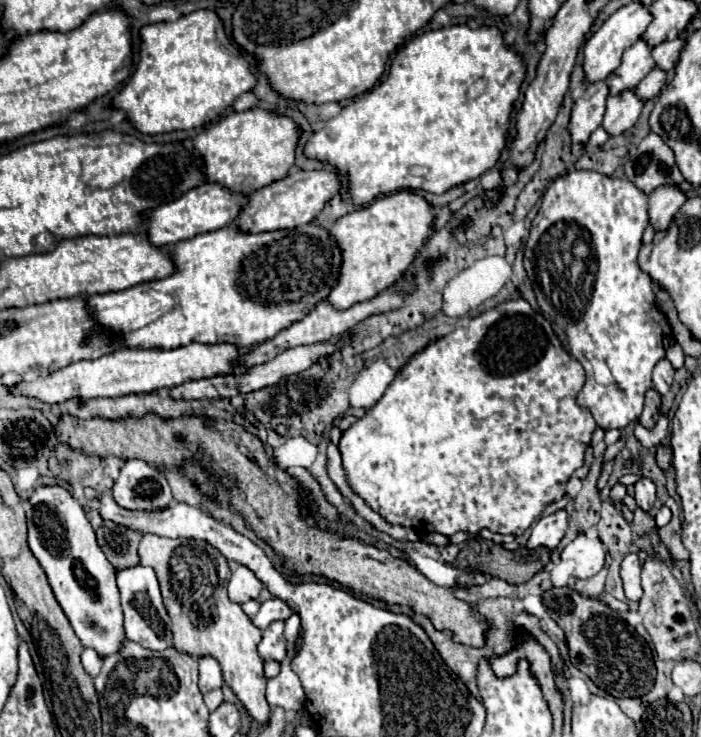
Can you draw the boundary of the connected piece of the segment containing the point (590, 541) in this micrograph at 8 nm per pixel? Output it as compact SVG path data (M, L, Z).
M583 534L565 546L561 558L573 564L575 578L591 578L605 566L607 552L599 538L587 538Z

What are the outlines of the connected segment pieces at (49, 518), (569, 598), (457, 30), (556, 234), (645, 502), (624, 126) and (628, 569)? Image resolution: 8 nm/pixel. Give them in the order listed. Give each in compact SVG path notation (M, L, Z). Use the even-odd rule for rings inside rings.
M41 486L33 492L33 496L25 504L27 512L27 526L29 526L29 548L39 560L41 568L47 574L47 580L53 588L53 594L63 608L67 620L71 622L77 638L85 648L93 648L101 658L111 656L111 652L119 652L123 648L123 610L119 602L119 588L115 584L115 568L103 556L97 540L95 530L87 522L79 502L69 494L69 490L61 486Z
M551 588L543 594L549 616L565 630L571 662L601 690L615 698L645 696L655 684L655 662L647 642L607 604L585 598L571 588Z
M463 24L425 32L397 50L385 80L357 100L345 104L335 118L313 132L303 154L345 172L349 196L355 206L367 206L371 200L397 190L443 194L453 186L479 178L499 160L505 148L509 114L519 96L523 74L523 60L503 44L503 36L497 28L471 30ZM477 80L485 80L485 90L471 100L467 98L467 90Z
M575 170L575 172L569 172L565 176L559 176L545 192L543 196L543 202L541 202L541 208L539 212L535 214L533 222L531 222L531 228L529 228L529 238L525 242L525 254L523 254L523 266L525 266L525 272L531 280L531 286L533 286L533 292L535 292L535 298L537 298L537 304L539 308L551 316L555 320L555 324L565 332L567 336L567 346L569 346L569 352L583 364L585 372L587 372L587 382L583 386L583 390L579 392L577 396L577 404L587 408L597 426L603 428L603 430L611 430L611 428L625 428L629 422L637 420L641 416L641 410L643 410L643 400L645 400L645 392L653 386L651 384L651 372L653 372L653 366L665 358L665 350L667 346L673 342L673 334L671 334L671 326L665 318L665 314L657 308L657 300L655 300L655 290L653 290L653 280L649 278L647 272L643 272L637 264L637 254L639 254L639 248L641 248L641 236L643 236L643 230L647 226L647 196L633 184L629 182L627 178L611 178L611 176L605 176L605 174L599 174L599 172L591 172L591 170ZM597 358L601 362L605 362L613 374L613 380L615 384L613 386L601 386L595 382L593 378L593 368L591 368L591 360Z
M639 478L635 482L635 494L633 498L637 500L637 506L643 510L649 510L655 502L655 484L651 482L651 478Z
M633 90L621 92L617 96L609 96L601 128L609 136L623 134L625 130L629 130L637 122L641 108L643 108L643 102L635 96Z
M637 554L625 556L625 560L621 562L621 578L625 586L625 596L629 600L639 602L643 596L643 590L641 590L641 562Z

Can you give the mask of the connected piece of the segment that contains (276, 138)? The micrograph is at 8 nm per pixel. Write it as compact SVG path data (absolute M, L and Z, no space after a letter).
M261 108L229 112L193 138L193 152L203 160L207 182L221 184L233 194L251 194L275 180L281 180L295 164L299 130L291 118L269 114Z

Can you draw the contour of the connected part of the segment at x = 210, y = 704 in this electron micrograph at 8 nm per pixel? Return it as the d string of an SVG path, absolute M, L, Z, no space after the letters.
M213 690L213 692L205 694L203 700L205 700L209 712L215 712L215 708L219 708L219 704L223 704L223 692L221 690Z

